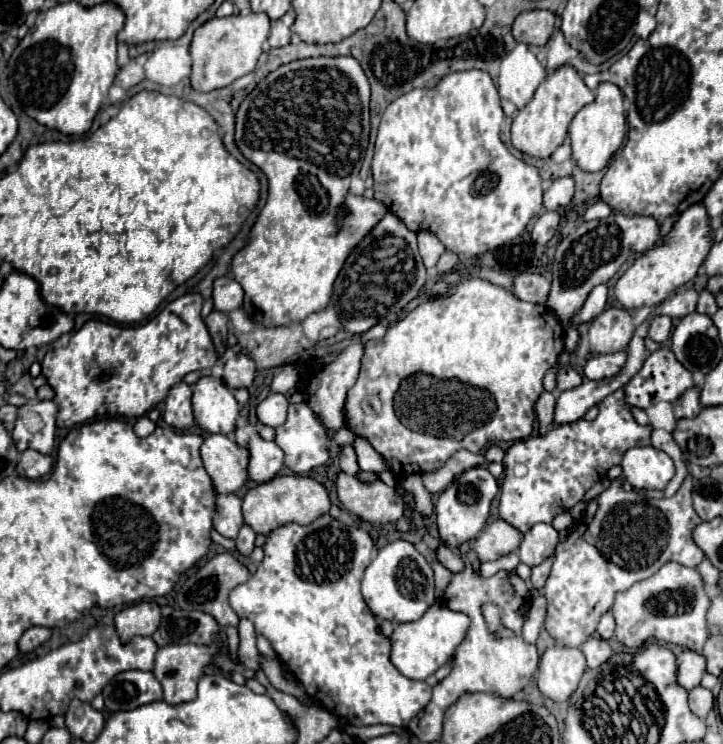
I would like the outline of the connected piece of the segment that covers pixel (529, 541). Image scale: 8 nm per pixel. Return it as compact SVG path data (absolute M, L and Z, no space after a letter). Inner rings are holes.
M534 524L522 538L518 556L528 566L542 564L556 548L558 544L558 532L550 524Z

